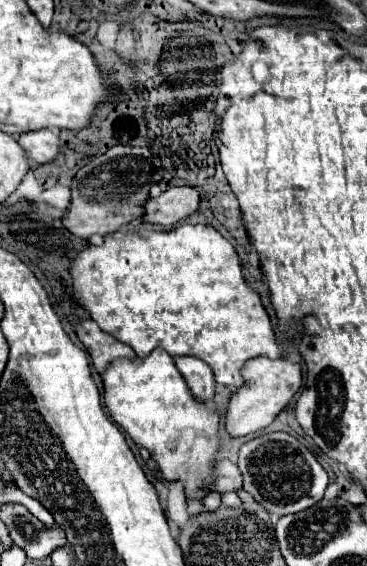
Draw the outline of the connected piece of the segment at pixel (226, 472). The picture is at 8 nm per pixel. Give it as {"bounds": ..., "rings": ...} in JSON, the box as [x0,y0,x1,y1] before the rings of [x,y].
{"bounds":[213,458,243,494],"rings":[[[223,458],[223,460],[219,460],[215,474],[217,474],[215,476],[217,484],[213,486],[213,490],[225,494],[225,492],[237,492],[239,488],[243,488],[243,474],[237,464]]]}

